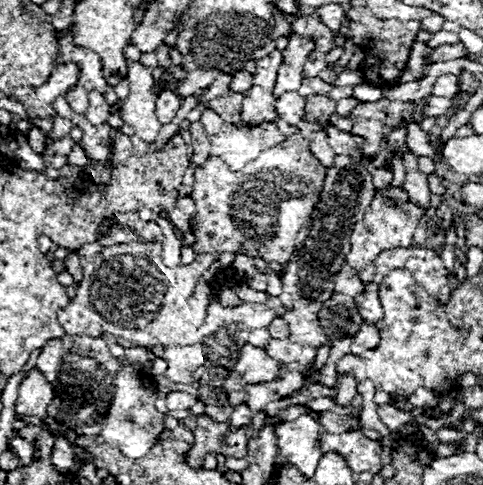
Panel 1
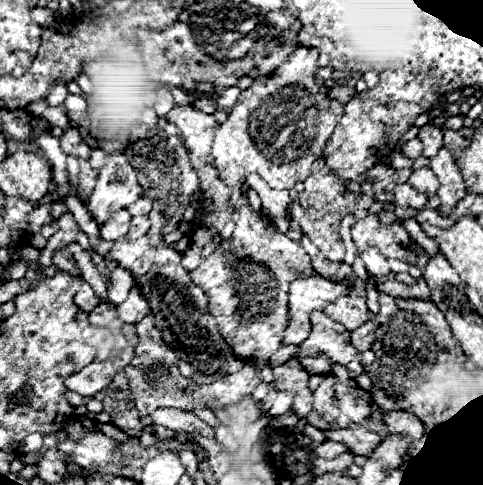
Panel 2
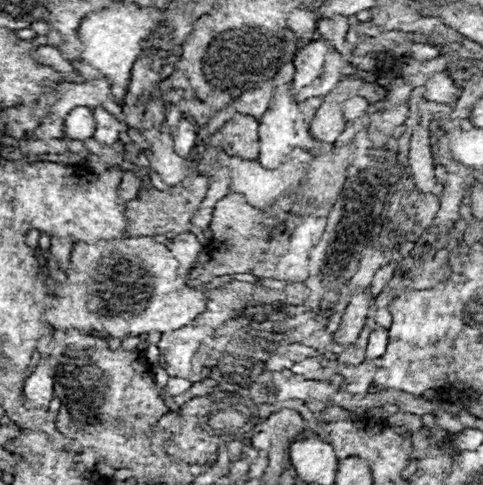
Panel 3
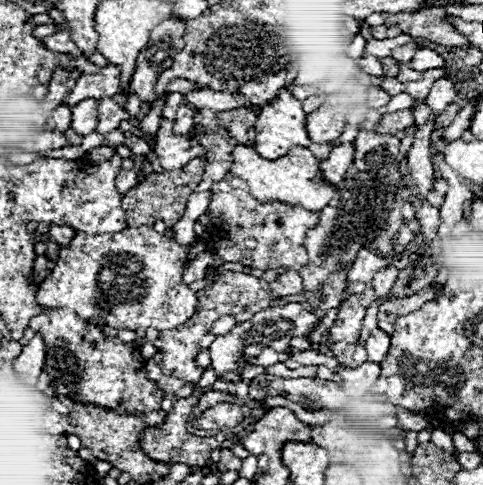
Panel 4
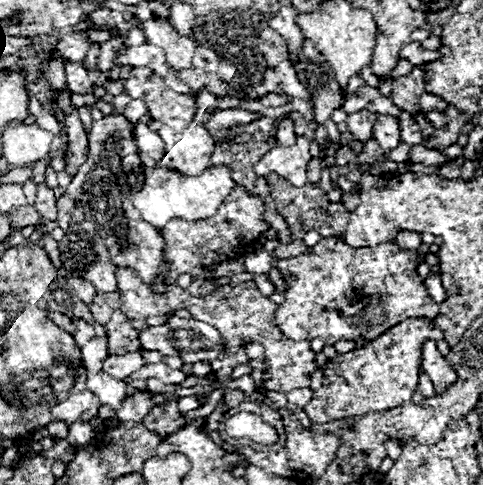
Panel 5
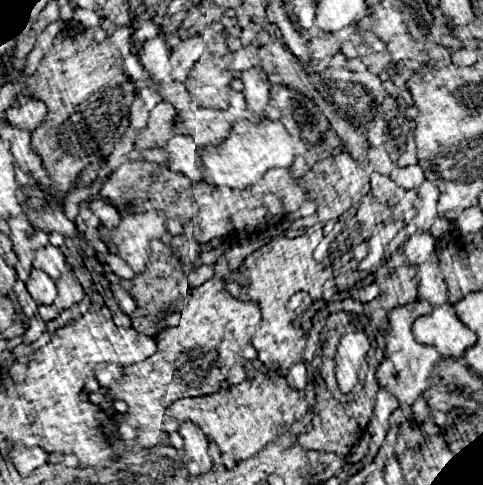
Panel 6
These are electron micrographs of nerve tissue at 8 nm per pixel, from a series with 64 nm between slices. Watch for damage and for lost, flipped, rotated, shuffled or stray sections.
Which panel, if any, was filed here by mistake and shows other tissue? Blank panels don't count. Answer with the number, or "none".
none

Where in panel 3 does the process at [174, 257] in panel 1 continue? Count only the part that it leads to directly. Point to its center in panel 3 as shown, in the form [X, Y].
[187, 247]

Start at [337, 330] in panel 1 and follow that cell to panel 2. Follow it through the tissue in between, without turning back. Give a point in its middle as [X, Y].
[119, 282]

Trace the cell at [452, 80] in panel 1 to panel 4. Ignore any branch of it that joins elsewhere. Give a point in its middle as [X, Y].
[444, 93]

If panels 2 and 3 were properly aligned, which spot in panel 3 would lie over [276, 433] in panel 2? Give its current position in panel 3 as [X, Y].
[378, 86]

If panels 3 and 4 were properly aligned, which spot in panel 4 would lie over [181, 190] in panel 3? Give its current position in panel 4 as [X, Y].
[179, 171]

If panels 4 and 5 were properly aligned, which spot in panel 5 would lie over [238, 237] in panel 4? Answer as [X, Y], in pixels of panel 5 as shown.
[232, 250]

